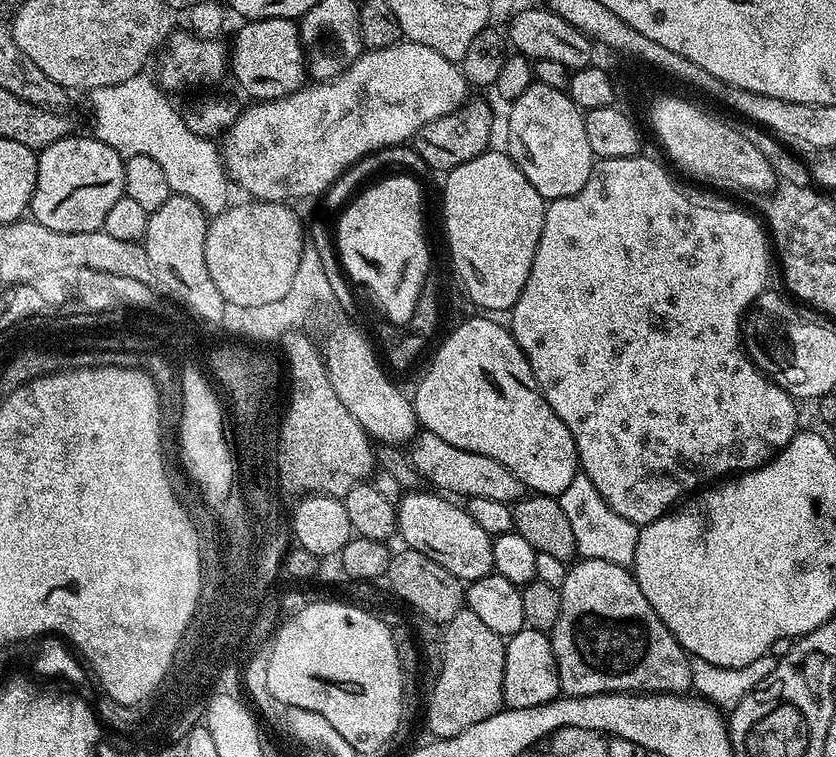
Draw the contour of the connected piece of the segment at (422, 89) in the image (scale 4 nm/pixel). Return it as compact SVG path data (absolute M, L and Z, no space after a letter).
M401 39L399 42L386 46L385 48L374 48L365 50L360 53L349 68L342 74L338 74L338 78L333 80L325 80L323 82L312 82L307 86L299 88L294 94L290 94L286 98L278 98L277 100L262 100L259 102L249 103L248 106L241 111L233 125L230 126L226 133L222 136L222 161L224 163L224 171L228 174L228 179L233 185L236 184L244 192L249 192L252 200L270 200L279 202L294 202L292 200L304 200L307 196L323 197L324 193L332 183L342 175L343 172L349 171L354 162L358 162L363 156L369 156L372 152L378 151L379 148L389 148L392 144L404 144L411 141L415 137L418 130L422 130L422 126L426 126L430 122L434 122L438 118L442 118L451 112L457 112L461 106L466 103L470 96L470 85L464 80L463 74L459 67L453 61L447 60L432 50L430 46L419 45L418 42Z

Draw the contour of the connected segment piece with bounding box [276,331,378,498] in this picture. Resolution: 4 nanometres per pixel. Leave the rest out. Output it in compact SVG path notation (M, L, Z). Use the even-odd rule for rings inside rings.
M292 331L283 338L284 356L288 359L286 368L287 379L296 376L296 396L292 396L292 412L288 412L288 424L283 424L278 429L278 443L276 445L276 461L283 468L284 484L292 488L303 488L306 494L319 494L321 496L334 496L342 498L354 486L365 483L376 468L378 456L372 453L374 447L364 427L342 406L342 398L334 394L334 386L330 386L328 365L325 357L320 357L315 346L308 340L305 331Z

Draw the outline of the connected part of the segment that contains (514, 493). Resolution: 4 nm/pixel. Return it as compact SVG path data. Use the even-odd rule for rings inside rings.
M427 430L421 431L411 441L411 448L410 459L421 481L428 483L429 480L433 484L429 485L441 493L451 494L453 497L461 496L461 498L491 498L509 506L526 495L524 484L513 472L506 470L502 462L494 462L494 458L486 458L486 454L450 446L450 442L442 442L438 434Z

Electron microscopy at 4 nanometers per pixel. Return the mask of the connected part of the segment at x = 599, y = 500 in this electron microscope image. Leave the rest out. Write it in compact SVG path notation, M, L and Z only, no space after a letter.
M577 474L558 497L562 510L570 520L577 543L577 553L585 560L605 560L615 564L631 565L634 546L638 546L640 528L631 524L622 514L610 510L608 503L598 494L594 482L583 474Z

